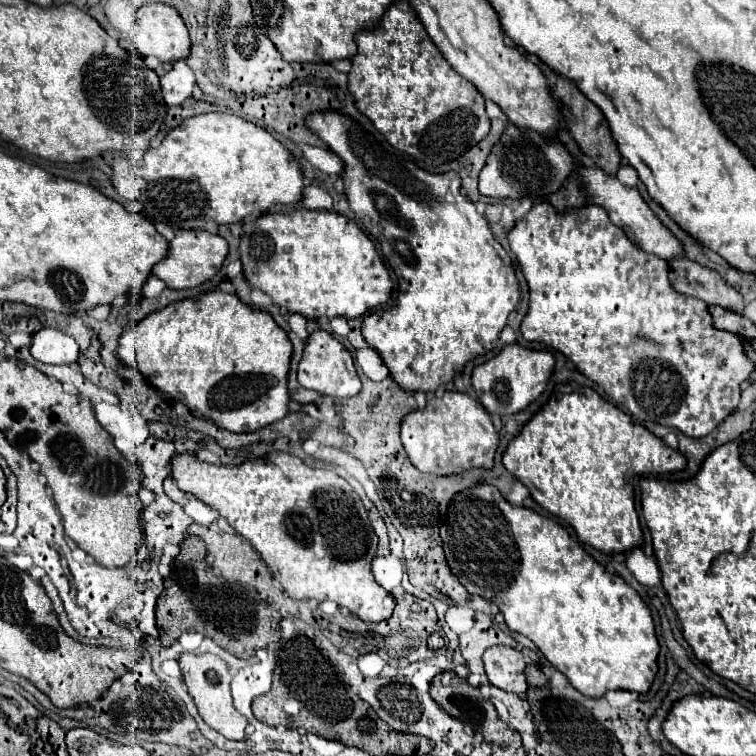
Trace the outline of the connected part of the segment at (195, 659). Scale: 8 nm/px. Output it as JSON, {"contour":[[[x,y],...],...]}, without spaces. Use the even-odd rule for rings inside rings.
{"contour":[[[183,654],[179,658],[183,676],[185,676],[185,684],[195,700],[195,706],[201,714],[201,718],[219,734],[223,734],[229,740],[243,740],[245,738],[245,728],[247,728],[247,718],[243,714],[239,714],[233,706],[233,698],[231,698],[231,674],[227,664],[215,656],[215,654]]]}

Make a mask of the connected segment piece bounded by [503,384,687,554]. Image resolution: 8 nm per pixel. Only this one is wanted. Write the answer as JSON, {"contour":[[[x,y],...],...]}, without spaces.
{"contour":[[[565,384],[557,386],[549,402],[525,424],[521,434],[509,442],[503,454],[503,464],[521,484],[531,490],[531,498],[537,504],[541,504],[553,516],[569,522],[583,544],[589,544],[603,554],[625,554],[631,548],[643,546],[643,530],[635,512],[633,482],[645,474],[685,470],[687,460],[681,452],[669,448],[661,438],[601,398],[595,390],[577,386],[575,392],[569,384]]]}

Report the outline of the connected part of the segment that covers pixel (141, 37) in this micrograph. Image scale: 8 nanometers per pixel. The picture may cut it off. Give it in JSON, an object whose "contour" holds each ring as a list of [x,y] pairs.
{"contour":[[[143,4],[135,12],[135,38],[133,38],[137,50],[141,56],[155,56],[159,62],[177,62],[187,60],[187,54],[191,52],[191,40],[189,32],[179,16],[179,12],[167,4]]]}

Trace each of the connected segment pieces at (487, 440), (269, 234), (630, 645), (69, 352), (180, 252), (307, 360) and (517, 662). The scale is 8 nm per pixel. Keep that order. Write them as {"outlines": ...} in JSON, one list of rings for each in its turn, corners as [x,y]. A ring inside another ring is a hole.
{"outlines":[[[[445,392],[441,398],[429,398],[425,410],[405,416],[401,424],[401,440],[409,460],[419,472],[435,476],[451,476],[471,468],[493,468],[499,434],[485,408],[471,400],[465,392]]],[[[295,208],[287,214],[271,212],[253,222],[245,224],[245,236],[241,238],[241,262],[245,278],[251,286],[263,290],[273,304],[285,308],[287,312],[303,314],[307,320],[317,318],[359,318],[367,310],[387,304],[393,290],[393,280],[377,254],[375,244],[365,236],[365,232],[349,218],[337,212],[315,212],[305,208]]],[[[479,484],[473,486],[461,494],[455,496],[455,500],[449,504],[449,512],[447,512],[447,524],[443,524],[443,546],[445,546],[445,556],[449,562],[451,572],[459,578],[459,582],[467,588],[469,594],[479,594],[485,600],[493,602],[505,616],[505,624],[513,630],[519,632],[523,636],[527,636],[529,640],[535,642],[535,646],[543,652],[543,656],[561,672],[567,676],[567,680],[571,682],[571,686],[575,690],[579,690],[581,694],[589,696],[589,698],[601,698],[605,696],[605,692],[609,690],[631,690],[631,692],[639,692],[639,694],[647,694],[647,690],[653,684],[653,678],[657,674],[657,656],[659,656],[659,642],[655,636],[655,626],[653,626],[653,618],[649,614],[649,608],[645,606],[645,602],[641,600],[641,596],[623,582],[623,578],[618,575],[609,574],[599,562],[595,562],[577,542],[571,540],[569,532],[555,522],[553,518],[545,518],[539,516],[537,512],[529,510],[529,508],[517,508],[511,506],[501,492],[495,486],[489,484]]],[[[41,328],[33,334],[31,354],[45,364],[73,364],[79,358],[77,342],[61,330]]],[[[177,230],[175,238],[171,240],[167,258],[161,260],[153,268],[153,274],[159,276],[169,288],[175,288],[175,290],[195,288],[195,286],[201,286],[203,282],[211,280],[221,270],[227,254],[229,254],[227,240],[221,236],[209,234],[205,230]]],[[[325,330],[313,332],[309,336],[309,340],[305,342],[305,352],[303,352],[303,358],[299,362],[297,376],[299,376],[301,386],[305,386],[307,390],[315,390],[323,396],[351,398],[351,396],[361,392],[361,380],[359,380],[359,374],[353,366],[353,358],[351,358],[349,350]]],[[[493,646],[483,654],[485,672],[489,676],[489,682],[505,692],[513,694],[525,694],[527,682],[525,682],[525,660],[523,654],[511,646]]]]}

